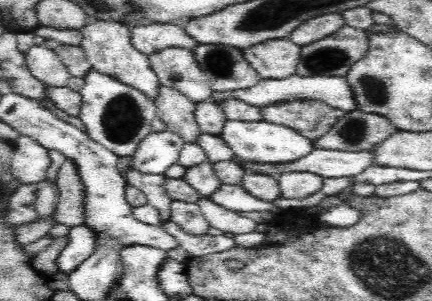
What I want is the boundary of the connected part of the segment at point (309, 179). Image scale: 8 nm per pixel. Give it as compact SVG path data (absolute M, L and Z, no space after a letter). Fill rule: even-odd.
M293 171L275 176L281 196L287 199L302 198L322 189L323 176L311 172Z

